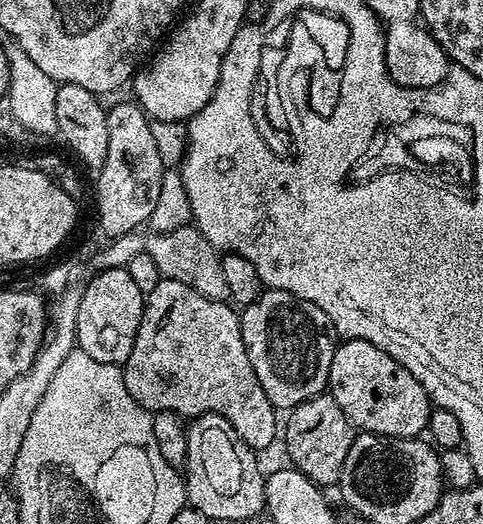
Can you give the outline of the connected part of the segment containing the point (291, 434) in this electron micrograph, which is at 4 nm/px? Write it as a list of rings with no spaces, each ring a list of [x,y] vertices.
[[[328,395],[312,397],[288,410],[289,422],[283,425],[283,441],[289,452],[292,468],[307,475],[317,485],[336,486],[341,480],[341,472],[347,463],[347,451],[351,451],[351,443],[355,436],[353,425],[343,415],[343,407],[335,403]]]

